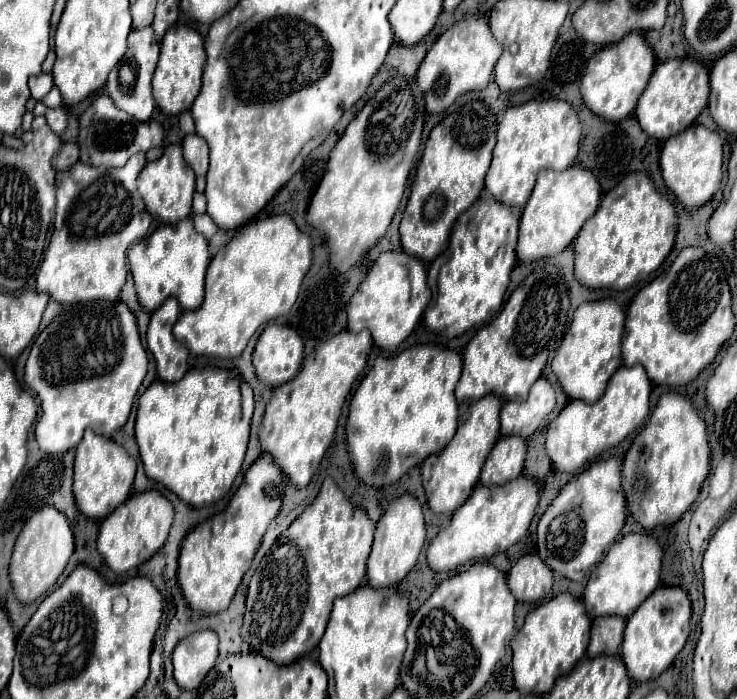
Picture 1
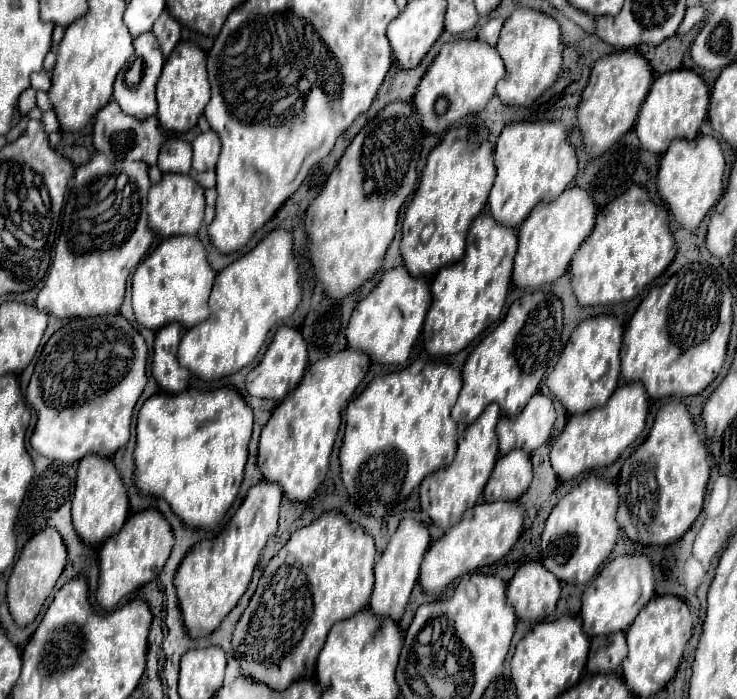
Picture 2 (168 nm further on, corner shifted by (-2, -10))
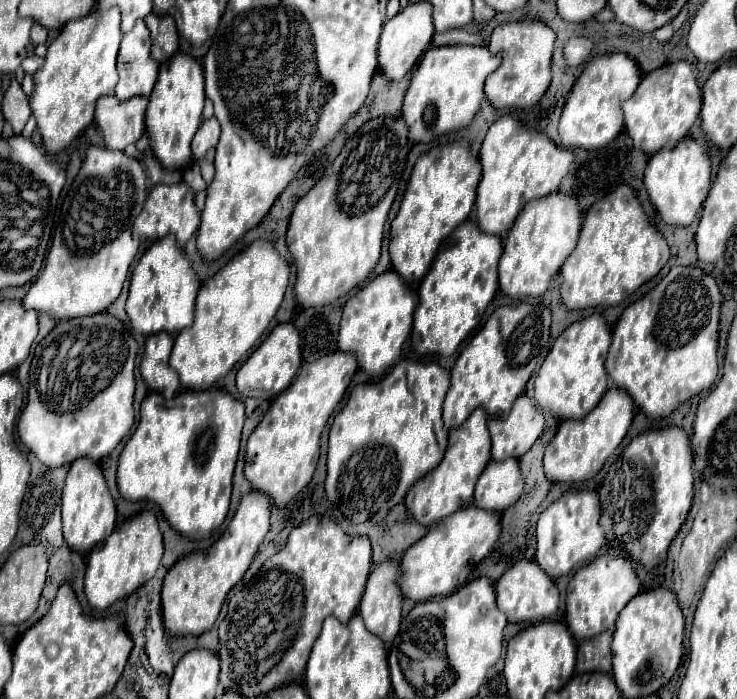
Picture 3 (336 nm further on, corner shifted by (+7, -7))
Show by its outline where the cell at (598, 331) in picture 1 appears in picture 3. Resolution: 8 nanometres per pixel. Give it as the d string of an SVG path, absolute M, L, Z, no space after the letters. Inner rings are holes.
M594 313L566 327L554 341L548 357L544 359L536 381L534 397L538 407L548 409L558 419L584 419L600 401L608 387L604 361L612 341L610 327L604 317Z

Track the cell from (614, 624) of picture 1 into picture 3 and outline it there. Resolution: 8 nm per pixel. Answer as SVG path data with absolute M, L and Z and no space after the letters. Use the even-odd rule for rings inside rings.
M604 631L592 639L586 639L578 647L578 661L576 661L576 671L602 671L608 673L612 667L612 655L610 655L610 643L612 643L612 633Z

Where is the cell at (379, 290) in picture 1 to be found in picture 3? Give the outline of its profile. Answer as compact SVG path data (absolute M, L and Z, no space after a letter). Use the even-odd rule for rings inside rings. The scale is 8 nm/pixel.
M386 271L360 289L342 311L338 349L354 353L358 367L366 375L382 375L398 359L406 337L412 331L412 313L416 309L416 293L394 271Z

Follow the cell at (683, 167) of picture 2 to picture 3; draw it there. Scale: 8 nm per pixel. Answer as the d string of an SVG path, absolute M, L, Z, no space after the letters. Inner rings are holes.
M686 137L674 149L662 149L650 157L644 173L644 187L664 223L674 227L686 227L700 211L710 189L710 179L712 163L708 151L698 141Z

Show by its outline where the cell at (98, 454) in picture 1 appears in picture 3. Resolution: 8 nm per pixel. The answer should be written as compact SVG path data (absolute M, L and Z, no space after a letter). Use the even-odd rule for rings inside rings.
M76 459L68 471L64 493L62 493L62 521L64 521L64 539L70 549L78 553L90 553L116 525L116 505L108 491L106 479L96 463L90 459Z

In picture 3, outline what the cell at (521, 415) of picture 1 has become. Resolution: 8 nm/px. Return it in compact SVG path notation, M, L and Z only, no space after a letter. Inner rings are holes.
M520 395L512 405L510 415L504 421L492 419L488 423L488 429L492 437L492 459L520 459L542 435L544 415L526 395Z

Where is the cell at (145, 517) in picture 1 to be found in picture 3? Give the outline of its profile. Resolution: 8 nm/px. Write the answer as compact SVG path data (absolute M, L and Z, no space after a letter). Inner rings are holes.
M144 511L128 521L124 521L102 545L92 549L88 557L88 569L84 579L84 591L90 607L104 611L114 601L132 595L138 587L142 587L148 579L154 577L164 553L162 533L158 529L158 521L150 511Z

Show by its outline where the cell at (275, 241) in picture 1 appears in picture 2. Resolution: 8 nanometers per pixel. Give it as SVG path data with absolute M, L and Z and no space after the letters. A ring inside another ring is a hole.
M277 228L249 254L217 274L209 298L213 316L185 332L177 350L177 360L203 380L235 374L257 356L267 332L277 322L293 316L301 298L303 290L299 284L299 264L293 256L293 236L291 232Z

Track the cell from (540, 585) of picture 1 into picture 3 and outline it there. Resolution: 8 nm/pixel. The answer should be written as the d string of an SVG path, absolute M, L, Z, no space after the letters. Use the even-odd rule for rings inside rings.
M534 561L514 563L498 581L496 581L496 607L508 617L510 623L536 623L554 615L560 603L560 593L554 581L536 565Z

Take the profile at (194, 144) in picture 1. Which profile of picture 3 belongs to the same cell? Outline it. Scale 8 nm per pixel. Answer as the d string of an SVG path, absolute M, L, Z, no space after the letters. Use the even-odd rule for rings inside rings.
M216 117L206 119L200 125L200 129L198 129L198 133L194 135L194 141L192 141L194 159L202 159L208 153L208 149L216 147L218 139L220 139L220 123L218 123L218 119Z

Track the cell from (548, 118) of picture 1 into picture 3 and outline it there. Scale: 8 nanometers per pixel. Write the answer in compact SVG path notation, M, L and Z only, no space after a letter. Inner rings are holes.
M510 115L494 121L480 149L482 179L476 197L476 221L480 229L484 229L484 233L506 235L528 201L558 191L558 185L566 177L572 161L572 151L560 149L546 133L528 129Z

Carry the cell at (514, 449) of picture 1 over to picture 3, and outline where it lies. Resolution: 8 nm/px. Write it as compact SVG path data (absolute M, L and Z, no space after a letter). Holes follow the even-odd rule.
M516 459L490 461L476 483L474 503L480 509L502 513L514 505L524 489L524 477Z

